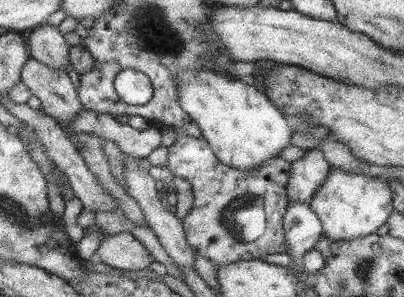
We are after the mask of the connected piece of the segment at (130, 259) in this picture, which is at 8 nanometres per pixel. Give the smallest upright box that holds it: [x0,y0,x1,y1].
[92,231,153,271]

